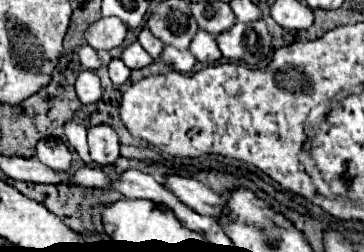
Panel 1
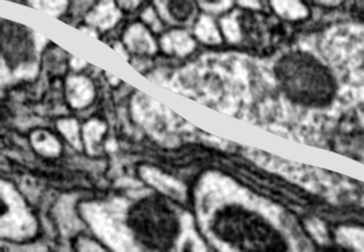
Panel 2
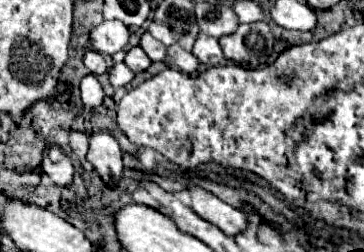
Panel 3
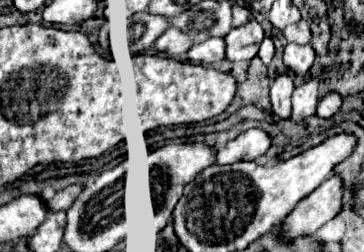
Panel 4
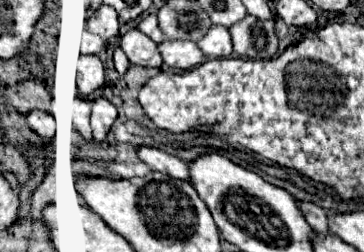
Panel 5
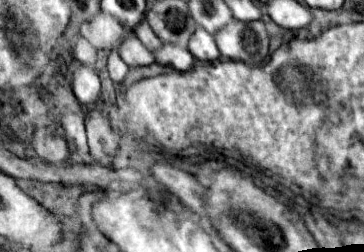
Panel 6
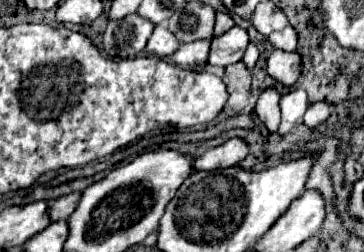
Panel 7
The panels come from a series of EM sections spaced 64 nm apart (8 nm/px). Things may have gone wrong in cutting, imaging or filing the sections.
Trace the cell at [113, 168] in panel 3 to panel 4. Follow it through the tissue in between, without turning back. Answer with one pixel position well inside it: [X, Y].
[280, 92]

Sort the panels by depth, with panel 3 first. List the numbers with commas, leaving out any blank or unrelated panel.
3, 1, 6, 2, 5, 7, 4

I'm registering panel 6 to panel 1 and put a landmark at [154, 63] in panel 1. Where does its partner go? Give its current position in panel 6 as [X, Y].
[154, 63]

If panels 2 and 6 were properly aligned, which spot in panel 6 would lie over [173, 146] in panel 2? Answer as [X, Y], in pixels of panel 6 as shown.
[176, 137]

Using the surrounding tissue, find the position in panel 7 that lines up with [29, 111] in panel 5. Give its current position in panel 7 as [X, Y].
[327, 111]

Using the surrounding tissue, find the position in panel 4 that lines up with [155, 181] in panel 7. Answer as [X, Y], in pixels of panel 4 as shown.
[164, 180]

